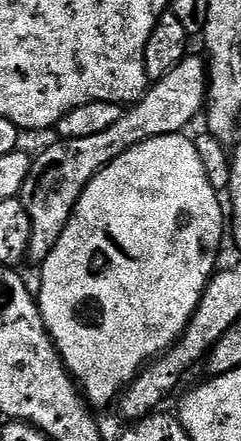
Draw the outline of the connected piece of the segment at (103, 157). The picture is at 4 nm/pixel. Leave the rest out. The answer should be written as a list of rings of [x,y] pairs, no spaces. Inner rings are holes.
[[[188,56],[161,81],[154,83],[138,102],[124,109],[121,120],[117,120],[117,124],[112,124],[106,132],[96,132],[94,136],[55,140],[40,158],[36,157],[31,163],[29,193],[25,198],[31,217],[27,258],[35,261],[35,264],[41,264],[47,259],[49,252],[57,248],[57,240],[61,240],[61,232],[65,232],[75,211],[75,205],[81,200],[93,176],[97,176],[110,162],[117,160],[117,156],[129,152],[129,148],[145,140],[186,131],[186,126],[198,114],[200,117],[204,113],[206,101],[207,68],[204,59]]]

